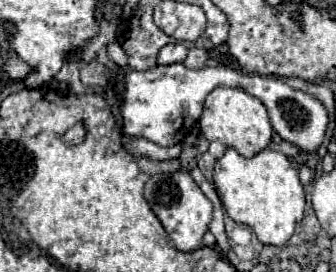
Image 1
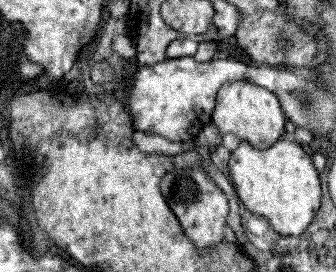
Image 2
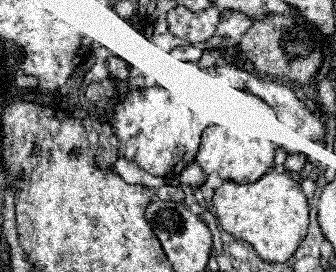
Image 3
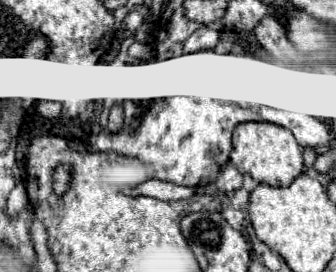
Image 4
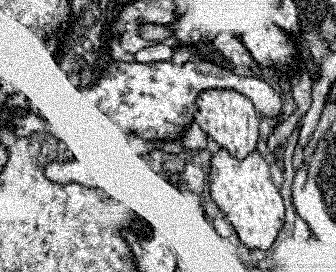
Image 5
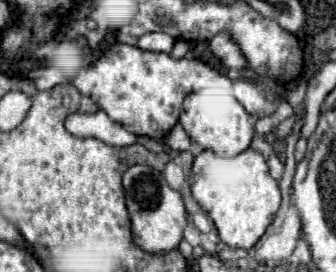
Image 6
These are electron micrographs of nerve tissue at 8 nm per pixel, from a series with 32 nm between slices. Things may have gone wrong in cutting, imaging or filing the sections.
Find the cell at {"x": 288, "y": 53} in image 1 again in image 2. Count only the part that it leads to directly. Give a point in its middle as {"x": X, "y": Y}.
{"x": 272, "y": 33}

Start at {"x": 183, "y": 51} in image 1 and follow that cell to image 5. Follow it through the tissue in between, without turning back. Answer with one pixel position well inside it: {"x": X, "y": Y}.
{"x": 150, "y": 55}

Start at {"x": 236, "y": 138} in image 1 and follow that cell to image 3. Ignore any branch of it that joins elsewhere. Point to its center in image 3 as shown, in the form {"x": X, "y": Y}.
{"x": 241, "y": 154}

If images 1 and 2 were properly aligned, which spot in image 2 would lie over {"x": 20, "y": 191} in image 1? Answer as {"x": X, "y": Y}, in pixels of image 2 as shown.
{"x": 36, "y": 192}

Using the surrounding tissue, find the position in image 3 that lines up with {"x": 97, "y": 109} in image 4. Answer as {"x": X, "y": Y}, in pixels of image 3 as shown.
{"x": 75, "y": 85}

